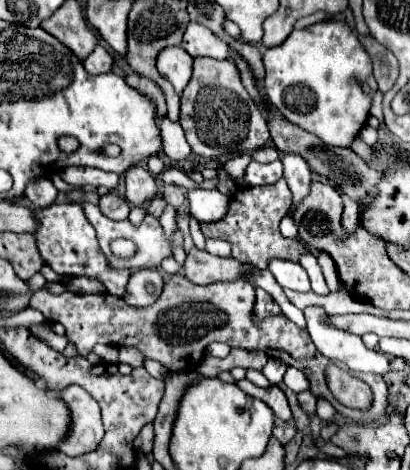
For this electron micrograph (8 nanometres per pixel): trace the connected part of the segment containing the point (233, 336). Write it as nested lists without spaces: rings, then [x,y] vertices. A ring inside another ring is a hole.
[[[176,273],[166,281],[162,295],[148,307],[130,307],[122,297],[110,293],[96,293],[96,295],[76,295],[76,293],[60,293],[52,295],[50,291],[38,291],[30,299],[30,307],[38,309],[46,321],[58,321],[66,327],[66,337],[76,345],[78,353],[86,357],[96,343],[104,345],[128,345],[136,347],[144,357],[162,363],[168,373],[192,371],[194,365],[200,363],[204,351],[210,343],[220,341],[228,343],[230,347],[240,347],[246,351],[264,351],[272,359],[280,359],[286,365],[292,365],[310,381],[312,393],[316,397],[326,397],[338,413],[354,421],[376,421],[384,417],[388,407],[388,389],[384,379],[378,374],[363,373],[361,378],[367,381],[372,389],[372,405],[366,411],[350,409],[338,402],[325,382],[325,371],[330,364],[329,359],[312,345],[312,339],[306,331],[298,329],[290,319],[284,315],[272,317],[260,323],[252,323],[252,309],[254,309],[254,287],[244,281],[224,281],[224,283],[210,283],[210,285],[192,285],[182,273]]]

